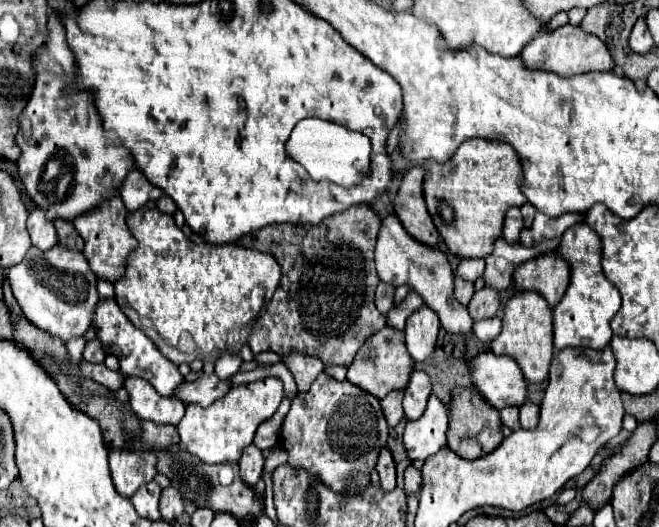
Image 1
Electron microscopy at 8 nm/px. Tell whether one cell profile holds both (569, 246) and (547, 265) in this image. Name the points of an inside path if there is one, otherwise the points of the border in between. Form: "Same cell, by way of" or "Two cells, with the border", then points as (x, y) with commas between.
Two cells, with the border (553, 309), (562, 301), (570, 283), (569, 264), (562, 257), (554, 253)

